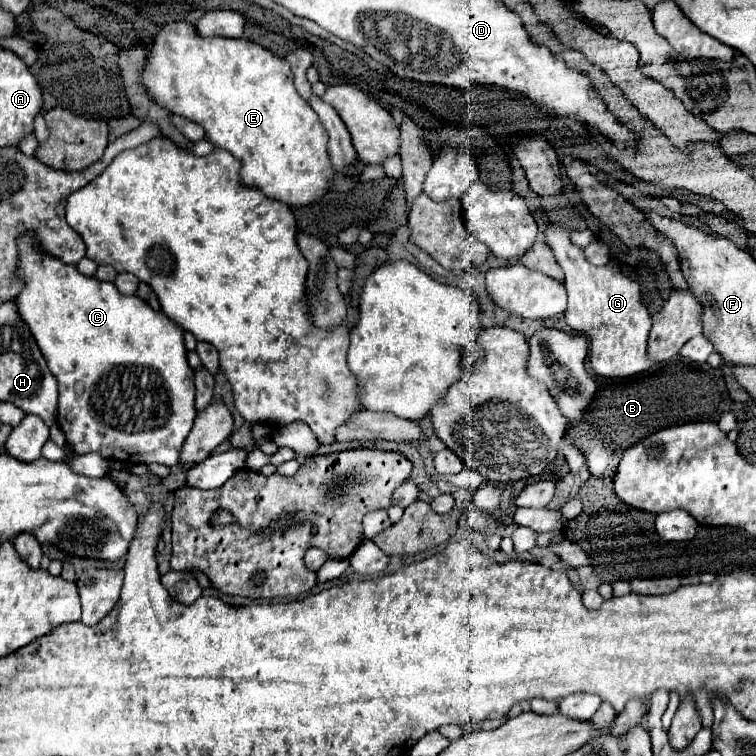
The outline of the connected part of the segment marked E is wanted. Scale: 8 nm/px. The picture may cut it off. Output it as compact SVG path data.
M172 22L160 30L154 44L150 46L142 84L160 106L168 108L172 114L198 122L214 146L228 150L240 160L242 186L256 186L266 198L294 206L318 202L330 190L336 170L328 156L328 136L324 138L326 130L320 124L318 114L294 88L288 62L274 56L264 46L248 40L200 38L192 24Z

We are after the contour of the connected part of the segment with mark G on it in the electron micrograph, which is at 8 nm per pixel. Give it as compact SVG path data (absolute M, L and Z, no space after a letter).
M550 224L546 228L546 242L552 248L558 264L562 266L566 274L566 290L568 290L568 310L564 314L566 324L588 338L588 362L590 368L602 376L602 378L626 378L640 374L652 366L652 360L646 356L646 346L648 346L648 334L652 328L652 318L644 306L640 306L640 286L632 282L628 276L622 276L618 268L612 266L592 266L586 258L582 248L574 246L570 242L570 232L560 228L560 224Z

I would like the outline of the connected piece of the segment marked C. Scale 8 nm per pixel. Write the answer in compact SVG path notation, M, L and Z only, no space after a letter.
M26 234L26 236L20 238L20 252L22 252L22 258L20 258L20 266L18 266L18 276L26 280L26 286L16 296L16 302L18 302L20 316L28 322L28 326L32 330L32 336L36 338L36 342L40 346L40 352L44 354L46 362L48 362L50 372L58 380L58 392L60 392L60 396L58 396L58 426L66 434L68 444L74 446L74 450L78 454L98 452L108 460L120 460L124 464L150 464L150 462L156 462L156 464L164 464L168 468L176 466L182 444L184 444L188 432L192 430L192 424L194 424L194 418L196 418L194 380L192 380L192 370L190 370L188 358L186 358L188 352L186 352L186 346L184 346L182 326L168 320L168 316L164 312L152 310L142 298L120 294L112 282L100 282L94 276L82 276L74 266L68 266L64 262L56 262L56 258L46 258L46 254L36 250L32 234Z

